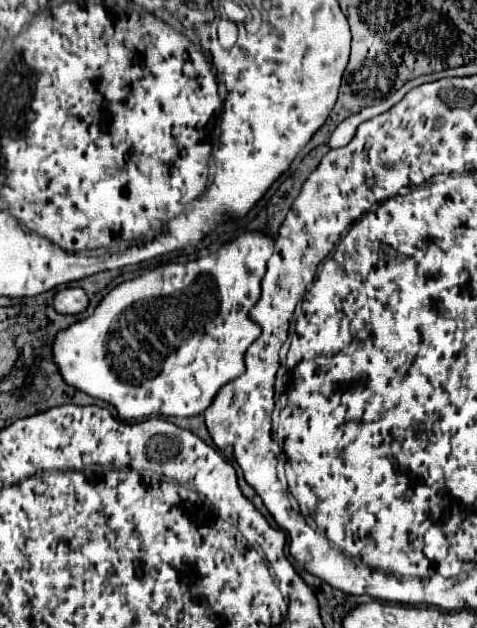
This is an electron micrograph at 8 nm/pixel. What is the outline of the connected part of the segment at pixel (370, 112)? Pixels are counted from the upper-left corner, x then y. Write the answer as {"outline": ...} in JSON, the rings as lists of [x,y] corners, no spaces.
{"outline":[[[413,79],[413,81],[405,83],[397,93],[393,93],[393,95],[391,95],[389,99],[385,99],[383,103],[379,103],[379,105],[375,105],[375,107],[365,107],[363,111],[359,111],[359,113],[355,113],[355,115],[347,117],[345,121],[341,121],[341,123],[335,127],[335,131],[331,133],[329,147],[331,147],[331,149],[337,149],[337,147],[347,145],[347,143],[351,141],[351,137],[355,135],[357,127],[359,127],[363,121],[367,121],[367,119],[371,119],[371,117],[375,117],[375,115],[379,115],[379,113],[385,113],[385,111],[391,109],[395,103],[399,103],[399,101],[403,99],[403,95],[405,95],[411,87],[421,85],[421,83],[423,83],[423,79]]]}

